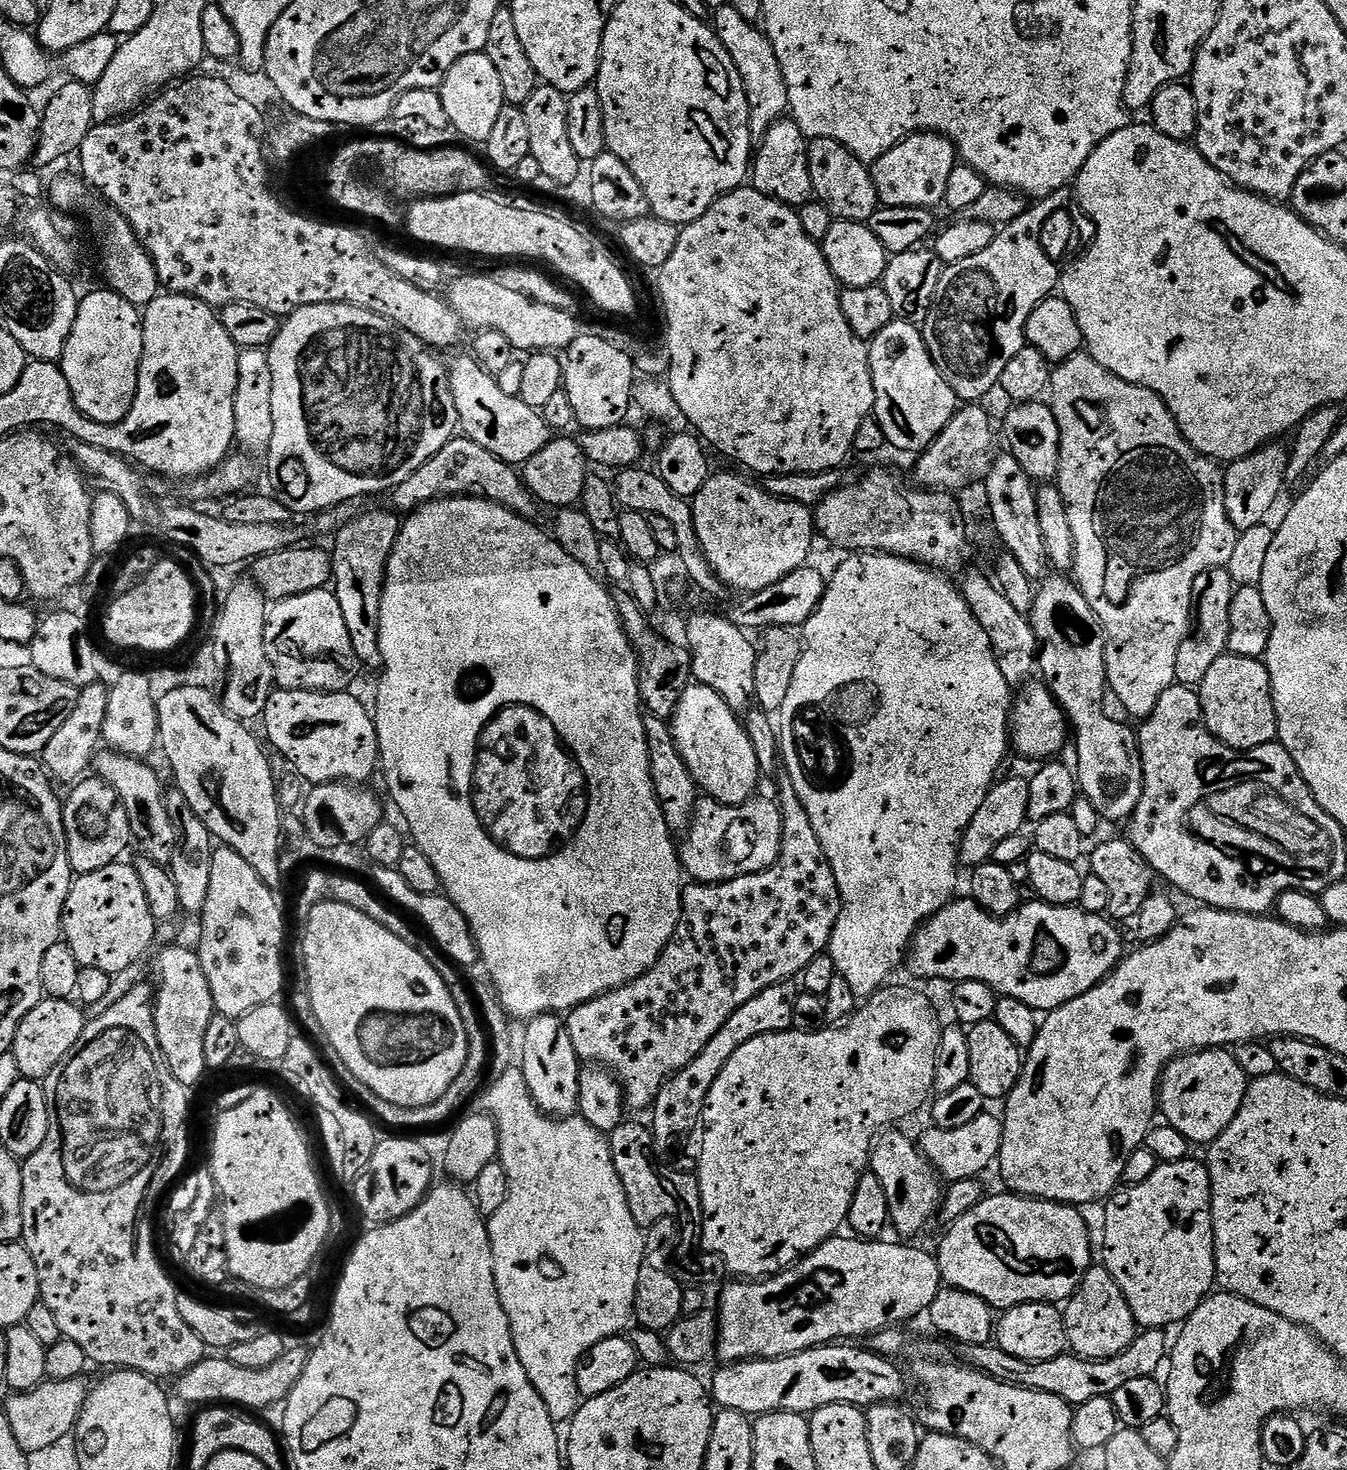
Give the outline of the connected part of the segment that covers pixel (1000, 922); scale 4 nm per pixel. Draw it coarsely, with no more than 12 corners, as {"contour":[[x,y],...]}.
{"contour":[[953,898],[912,939],[928,980],[1047,1014],[1124,959],[1107,915]]}

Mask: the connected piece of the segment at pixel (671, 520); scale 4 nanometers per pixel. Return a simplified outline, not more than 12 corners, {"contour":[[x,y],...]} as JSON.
{"contour":[[659,471],[615,473],[617,505],[661,516],[680,547],[683,575],[708,596],[725,594],[692,527],[691,503]]}

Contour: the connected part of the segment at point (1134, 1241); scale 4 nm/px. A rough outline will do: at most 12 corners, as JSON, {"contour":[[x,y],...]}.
{"contour":[[1157,1163],[1103,1208],[1102,1266],[1137,1325],[1216,1284],[1212,1183]]}

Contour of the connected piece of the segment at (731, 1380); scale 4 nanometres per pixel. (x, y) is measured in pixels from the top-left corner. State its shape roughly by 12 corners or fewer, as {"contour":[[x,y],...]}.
{"contour":[[840,1342],[724,1364],[721,1409],[755,1418],[901,1399],[887,1356]]}

